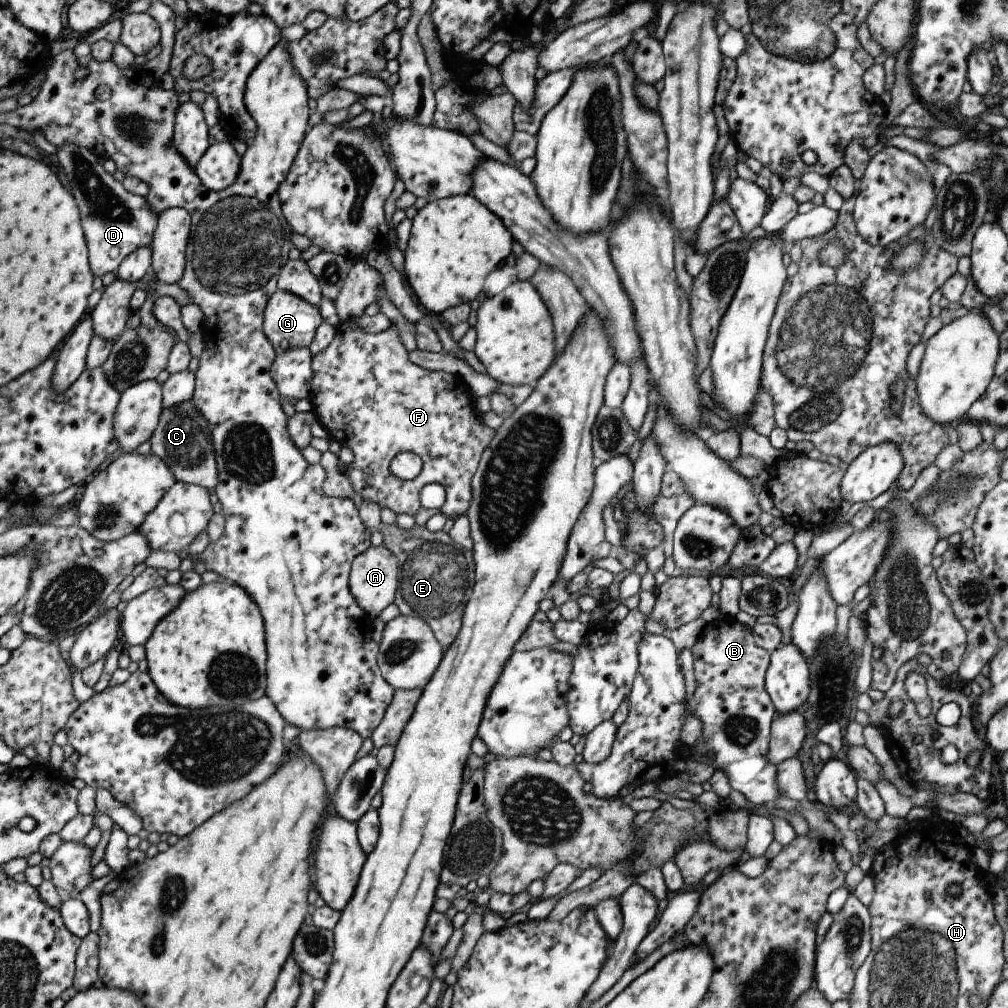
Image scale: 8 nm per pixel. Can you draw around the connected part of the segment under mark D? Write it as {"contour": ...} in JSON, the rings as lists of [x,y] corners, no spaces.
{"contour":[[[70,144],[62,146],[56,156],[79,208],[91,272],[100,277],[108,272],[116,274],[120,263],[134,249],[151,244],[159,214],[149,207],[145,196],[127,191],[123,183],[98,162],[92,151]]]}

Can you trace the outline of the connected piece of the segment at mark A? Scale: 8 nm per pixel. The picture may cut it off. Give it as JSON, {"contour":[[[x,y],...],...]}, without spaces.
{"contour":[[[384,545],[371,547],[359,554],[351,564],[349,587],[356,602],[365,610],[365,617],[375,619],[395,599],[397,589],[398,559],[396,555]]]}

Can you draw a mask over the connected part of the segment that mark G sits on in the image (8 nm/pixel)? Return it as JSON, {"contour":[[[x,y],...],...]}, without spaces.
{"contour":[[[281,290],[272,294],[263,312],[264,334],[277,354],[291,348],[308,347],[322,323],[323,318],[317,306],[311,305],[298,295]]]}

